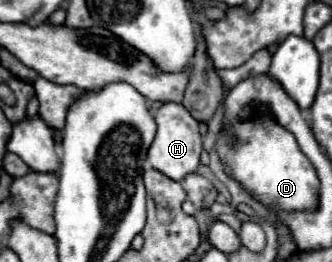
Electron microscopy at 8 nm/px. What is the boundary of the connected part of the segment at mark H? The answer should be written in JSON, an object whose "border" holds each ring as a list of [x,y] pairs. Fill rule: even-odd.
{"border":[[[163,103],[155,113],[155,121],[157,121],[157,135],[147,153],[147,161],[151,163],[151,167],[161,171],[173,181],[181,181],[185,175],[195,173],[199,167],[199,157],[201,157],[199,123],[179,103]]]}

